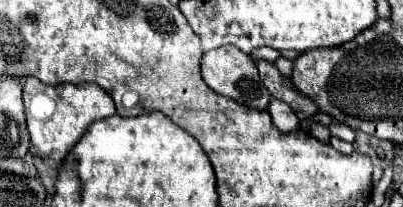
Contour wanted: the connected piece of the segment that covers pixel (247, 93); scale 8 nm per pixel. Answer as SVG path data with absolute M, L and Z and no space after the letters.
M233 45L231 47L219 47L215 51L207 51L201 59L201 73L203 73L203 81L211 89L215 89L219 95L235 99L241 105L263 111L263 109L267 109L267 105L271 101L267 87L263 87L261 79L259 79L259 71L255 67L255 61L247 53L239 51Z

